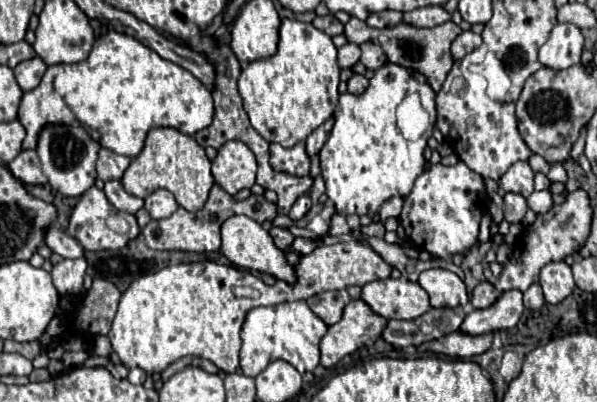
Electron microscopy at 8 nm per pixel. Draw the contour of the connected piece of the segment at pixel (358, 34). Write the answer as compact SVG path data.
M350 18L344 24L344 36L348 38L348 42L364 44L364 42L372 40L372 42L380 44L390 62L400 64L404 68L412 68L416 72L422 72L428 78L428 84L436 92L442 88L442 82L446 80L446 76L454 64L452 54L450 54L450 44L460 32L462 32L460 26L456 26L452 20L448 20L446 24L434 26L434 28L416 28L416 26L408 26L402 22L402 24L396 24L392 28L384 28L384 30L370 28L370 26L366 26L366 22L362 22L358 18Z

